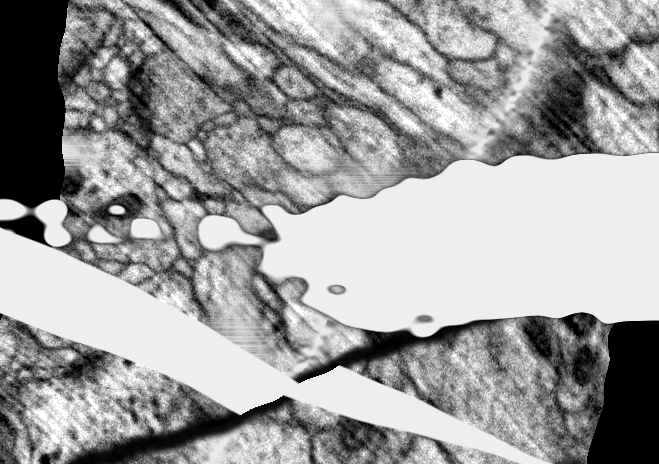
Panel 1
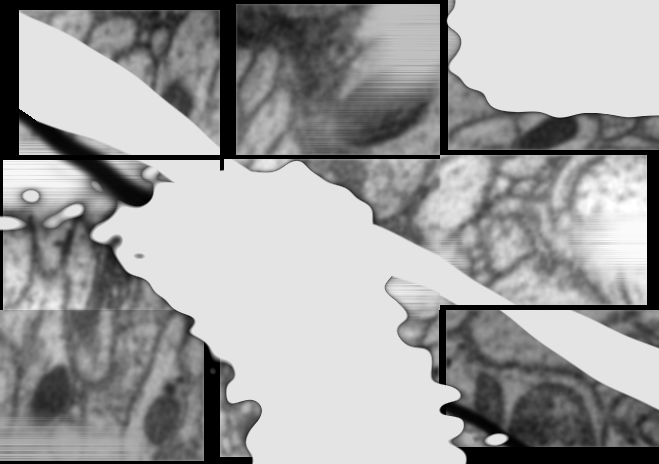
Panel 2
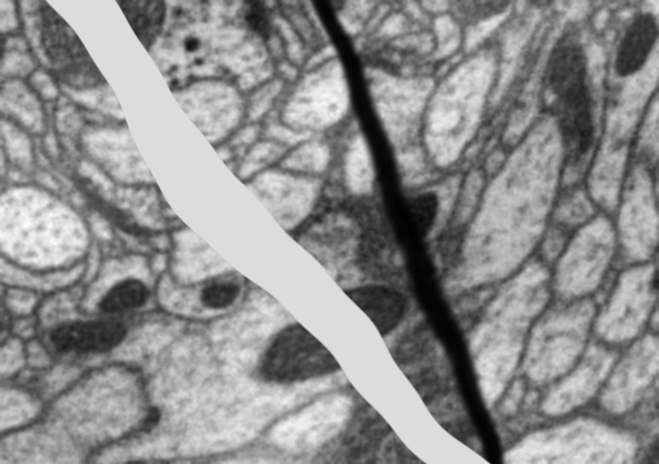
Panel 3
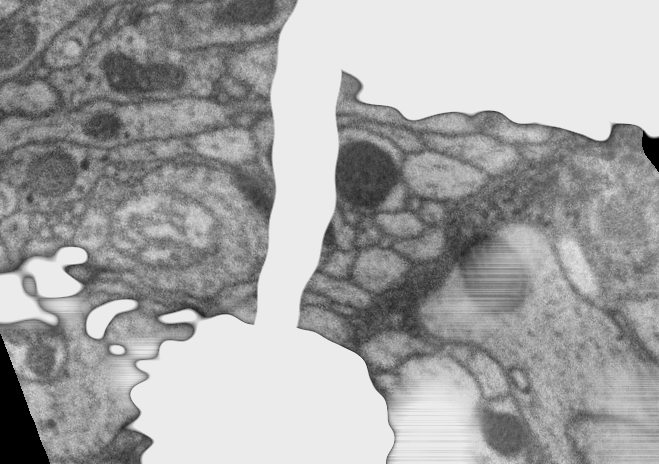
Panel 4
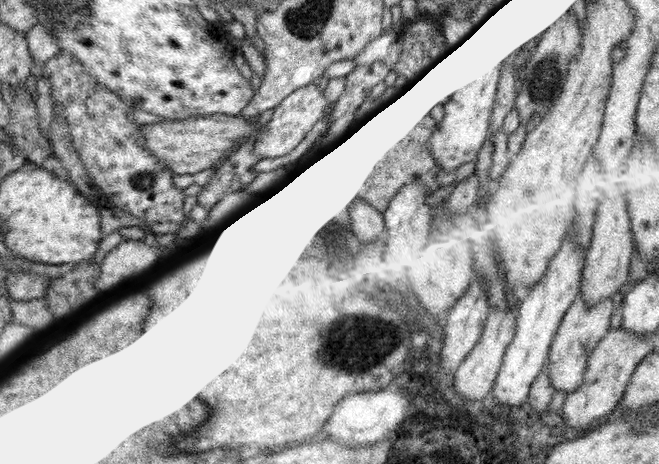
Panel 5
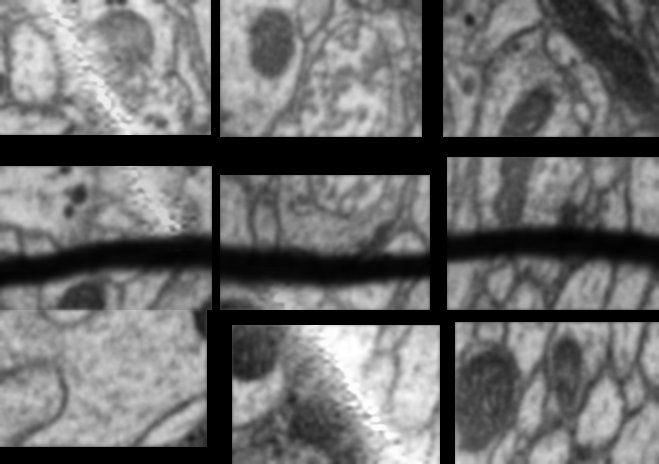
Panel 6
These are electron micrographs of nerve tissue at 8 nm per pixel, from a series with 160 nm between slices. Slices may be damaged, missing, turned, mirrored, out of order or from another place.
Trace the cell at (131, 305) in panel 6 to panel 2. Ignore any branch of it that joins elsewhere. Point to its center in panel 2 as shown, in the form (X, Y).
(498, 129)

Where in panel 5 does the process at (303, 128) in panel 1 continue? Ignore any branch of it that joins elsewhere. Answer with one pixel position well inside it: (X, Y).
(407, 223)

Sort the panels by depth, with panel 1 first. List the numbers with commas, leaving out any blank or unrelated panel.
1, 5, 3, 2, 4, 6

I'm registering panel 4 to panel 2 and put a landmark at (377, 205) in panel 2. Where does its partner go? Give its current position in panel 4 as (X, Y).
(405, 286)

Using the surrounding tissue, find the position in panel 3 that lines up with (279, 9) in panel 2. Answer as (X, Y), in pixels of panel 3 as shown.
(391, 457)

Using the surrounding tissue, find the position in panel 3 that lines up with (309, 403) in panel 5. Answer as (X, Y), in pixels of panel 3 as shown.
(279, 400)

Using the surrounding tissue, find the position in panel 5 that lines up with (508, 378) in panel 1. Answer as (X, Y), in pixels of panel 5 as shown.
(191, 449)

